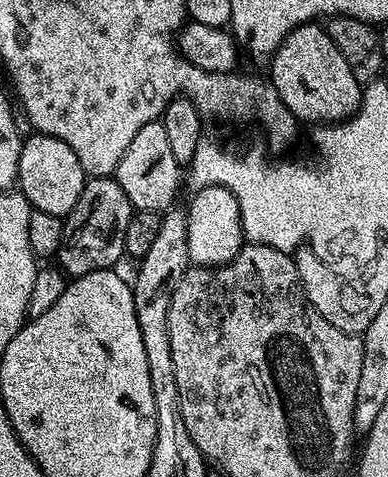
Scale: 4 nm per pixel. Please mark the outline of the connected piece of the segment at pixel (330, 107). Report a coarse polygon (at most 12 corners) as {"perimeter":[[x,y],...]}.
{"perimeter":[[322,23],[297,25],[270,64],[296,121],[354,116],[364,85]]}

